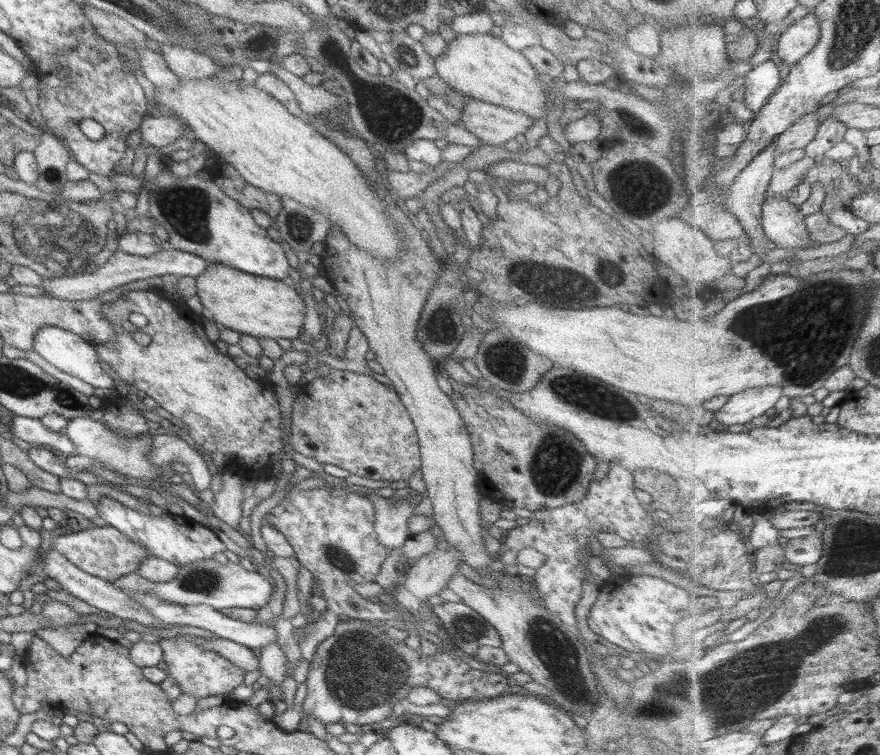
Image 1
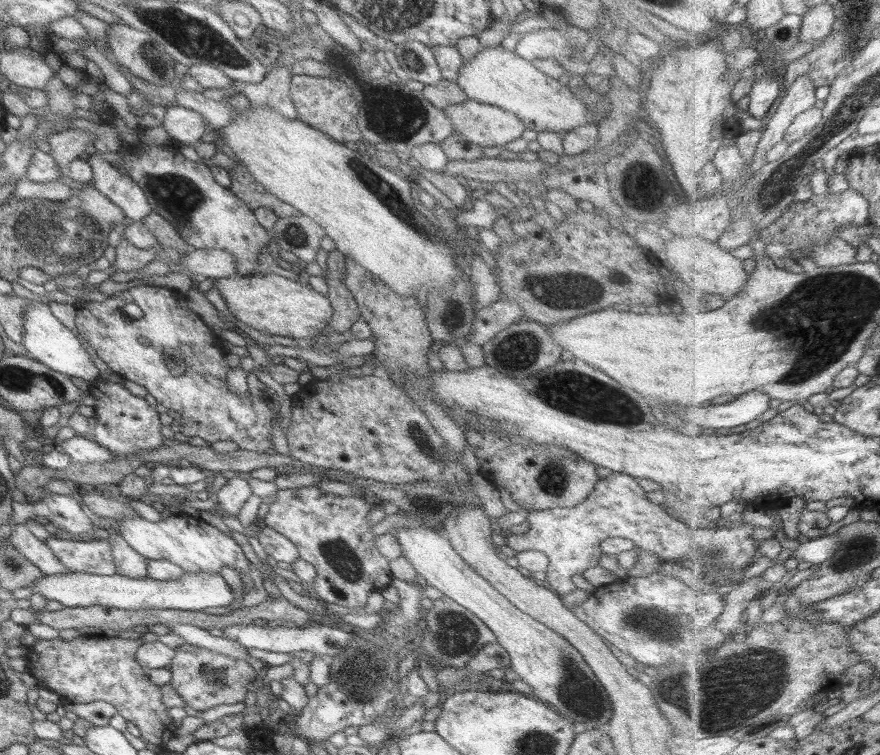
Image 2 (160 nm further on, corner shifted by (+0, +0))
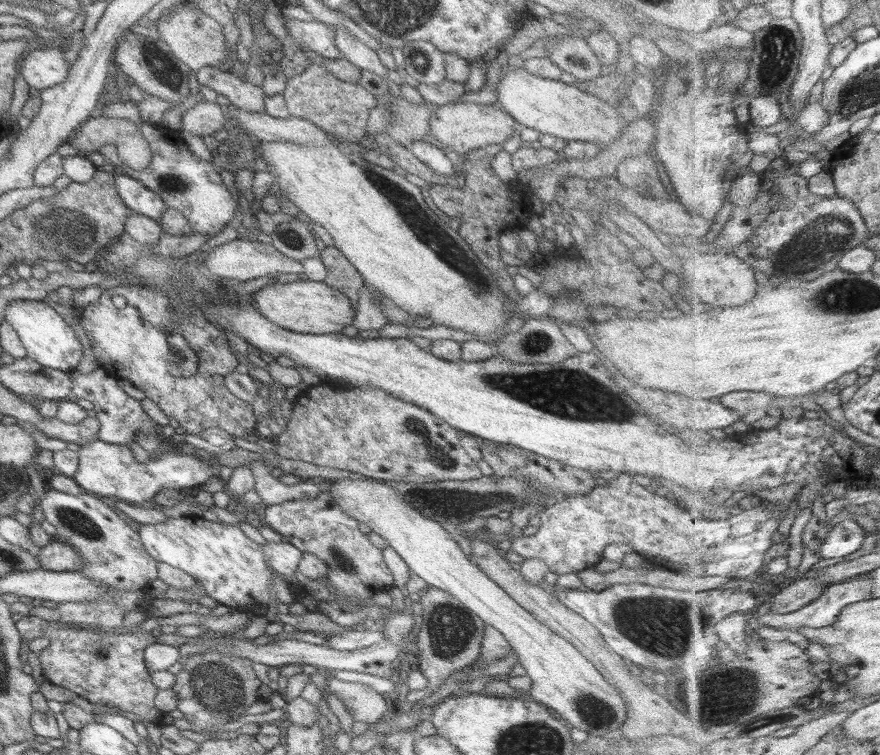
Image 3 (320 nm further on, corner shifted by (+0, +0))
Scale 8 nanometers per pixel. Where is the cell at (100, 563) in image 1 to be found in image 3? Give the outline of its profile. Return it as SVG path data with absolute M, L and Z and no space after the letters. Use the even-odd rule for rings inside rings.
M53 539L38 550L35 560L41 569L51 572L71 572L82 565L82 560L73 549Z

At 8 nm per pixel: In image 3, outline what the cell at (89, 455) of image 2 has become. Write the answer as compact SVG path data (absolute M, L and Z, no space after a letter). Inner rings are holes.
M99 440L79 445L77 451L77 471L72 480L85 493L105 498L115 498L123 502L133 502L139 505L145 500L153 498L160 490L177 490L180 488L197 488L205 484L213 475L210 464L199 458L184 454L184 452L163 452L147 462L138 464L132 457L127 446L121 444L107 444Z

